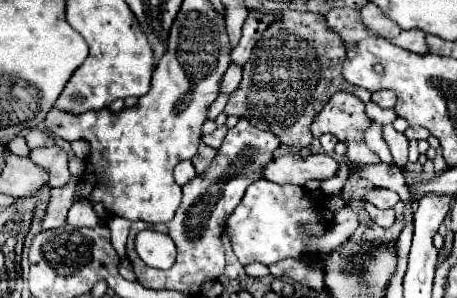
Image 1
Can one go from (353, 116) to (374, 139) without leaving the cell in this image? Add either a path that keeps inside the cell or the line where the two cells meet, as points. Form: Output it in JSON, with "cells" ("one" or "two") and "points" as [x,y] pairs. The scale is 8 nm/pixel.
{"cells":"two","points":[[372,122],[365,133],[365,141],[369,149],[376,153],[377,161]]}

